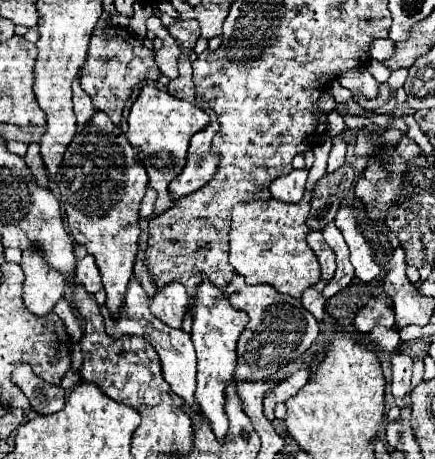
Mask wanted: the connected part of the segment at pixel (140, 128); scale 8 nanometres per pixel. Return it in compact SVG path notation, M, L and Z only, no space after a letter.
M144 86L138 98L134 100L130 108L130 116L128 116L126 136L128 136L128 142L132 142L132 146L140 148L140 160L148 172L150 186L158 194L156 204L154 204L156 216L164 214L172 206L170 182L172 178L176 178L176 174L180 174L180 170L184 170L184 164L186 164L184 158L188 154L190 138L198 130L202 130L208 122L210 118L202 108L198 108L192 102L178 100L164 90L158 90L156 86Z

